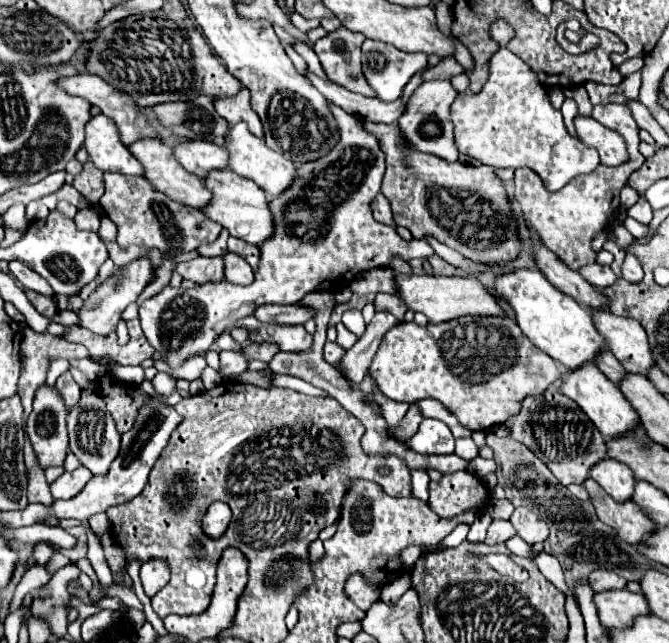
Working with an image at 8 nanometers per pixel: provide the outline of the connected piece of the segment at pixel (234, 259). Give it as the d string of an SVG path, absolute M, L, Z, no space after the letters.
M224 254L224 276L232 284L252 284L254 282L254 272L250 264L238 256L238 254Z

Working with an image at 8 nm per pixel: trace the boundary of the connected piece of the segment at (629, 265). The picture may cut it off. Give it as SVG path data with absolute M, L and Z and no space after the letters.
M626 254L626 260L622 264L622 278L628 282L640 282L644 276L642 266L638 264L638 260L632 254Z

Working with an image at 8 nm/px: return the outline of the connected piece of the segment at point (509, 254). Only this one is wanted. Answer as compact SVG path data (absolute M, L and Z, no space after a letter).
M362 124L378 138L386 156L382 194L392 204L398 226L406 226L414 238L430 234L472 262L508 262L516 258L520 250L516 222L494 168L468 166L458 160L446 162L440 156L410 148L404 134L398 132L398 124Z

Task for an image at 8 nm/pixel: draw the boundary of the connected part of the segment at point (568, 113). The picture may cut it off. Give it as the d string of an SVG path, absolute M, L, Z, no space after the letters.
M566 98L560 110L562 110L562 116L564 116L566 124L568 124L568 132L570 132L572 136L576 136L576 132L574 132L574 124L572 124L572 120L574 120L574 116L576 116L576 102L574 102L572 98Z

